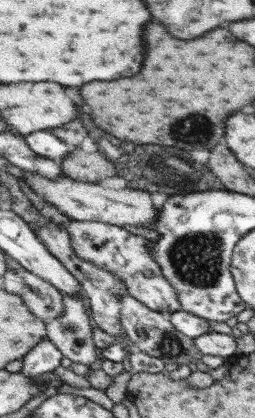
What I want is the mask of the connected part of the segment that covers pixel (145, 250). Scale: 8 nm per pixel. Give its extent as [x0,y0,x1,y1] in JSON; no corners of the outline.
[67,221,180,315]

